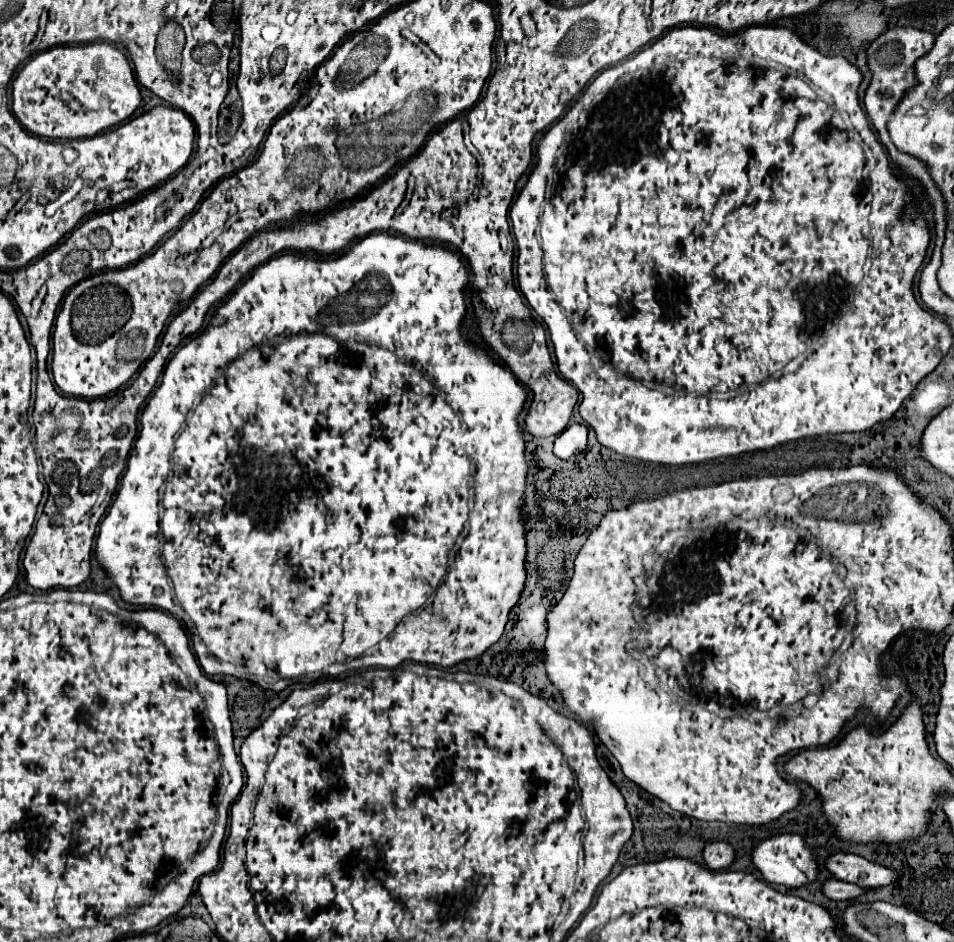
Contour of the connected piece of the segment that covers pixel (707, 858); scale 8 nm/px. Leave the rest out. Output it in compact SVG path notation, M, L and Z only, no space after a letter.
M712 842L704 848L702 858L710 870L722 870L722 868L730 866L730 862L734 858L734 850L726 842Z

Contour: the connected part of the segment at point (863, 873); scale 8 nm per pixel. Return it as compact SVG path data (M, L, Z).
M836 852L836 854L826 858L824 866L834 878L858 884L862 888L888 886L896 880L894 870L890 870L886 866L880 866L880 864L874 864L874 862L868 862L866 858L854 856L854 854Z

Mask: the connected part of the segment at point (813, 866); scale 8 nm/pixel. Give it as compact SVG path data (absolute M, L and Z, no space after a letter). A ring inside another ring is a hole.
M786 832L772 834L754 846L750 856L752 856L752 864L760 870L764 880L772 884L784 884L788 888L798 888L806 882L812 882L818 872L818 864L814 860L812 850L806 848L804 840L798 834L786 834Z

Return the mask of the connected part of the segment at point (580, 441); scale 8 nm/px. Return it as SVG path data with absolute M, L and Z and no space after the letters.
M570 424L560 436L554 440L554 454L562 460L568 460L576 452L582 452L586 448L588 430L584 424Z

